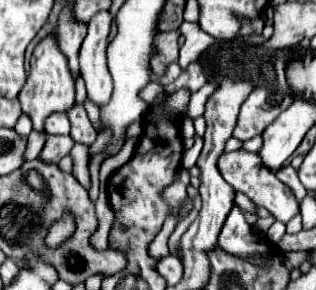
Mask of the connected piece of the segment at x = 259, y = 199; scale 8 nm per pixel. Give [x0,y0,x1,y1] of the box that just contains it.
[218,148,298,224]

